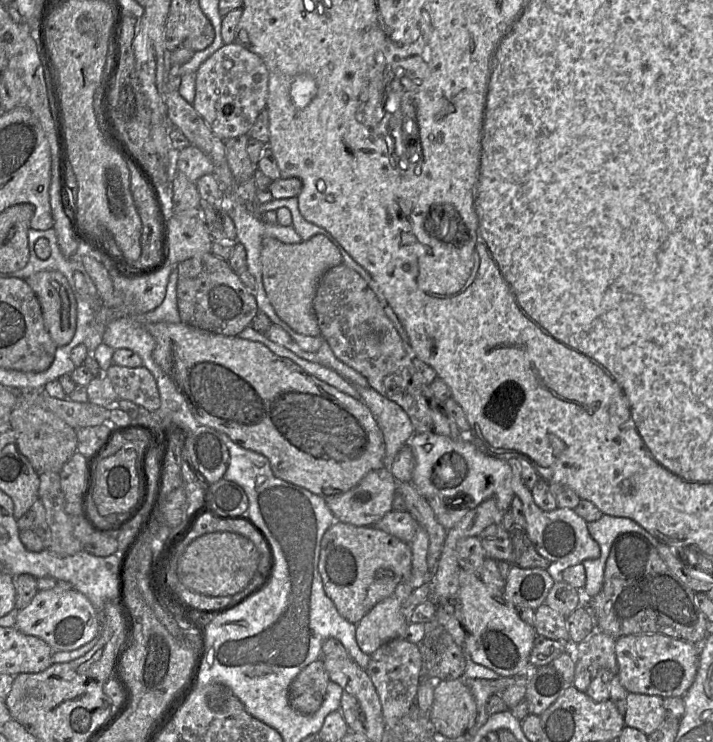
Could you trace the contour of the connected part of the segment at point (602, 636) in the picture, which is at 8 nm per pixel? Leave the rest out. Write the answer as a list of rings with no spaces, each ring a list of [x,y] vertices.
[[[595,631],[585,640],[572,645],[575,657],[573,685],[580,691],[587,691],[591,681],[602,668],[607,668],[614,675],[618,673],[615,653],[616,638],[601,631]]]

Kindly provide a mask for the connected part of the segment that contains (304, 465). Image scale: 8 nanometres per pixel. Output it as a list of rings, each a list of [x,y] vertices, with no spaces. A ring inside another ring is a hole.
[[[159,322],[147,324],[146,329],[156,341],[153,359],[166,373],[186,398],[196,421],[218,432],[226,434],[239,446],[264,455],[270,463],[273,474],[286,482],[307,489],[323,498],[343,494],[356,486],[369,472],[384,467],[385,442],[382,431],[370,409],[360,398],[354,398],[333,386],[308,374],[292,360],[280,357],[259,342],[241,339],[238,336],[224,336],[201,330],[184,323]]]

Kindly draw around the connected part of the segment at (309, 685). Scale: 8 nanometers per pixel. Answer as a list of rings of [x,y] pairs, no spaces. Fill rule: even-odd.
[[[321,659],[307,665],[292,681],[288,691],[290,706],[302,714],[313,714],[321,706],[330,678]]]

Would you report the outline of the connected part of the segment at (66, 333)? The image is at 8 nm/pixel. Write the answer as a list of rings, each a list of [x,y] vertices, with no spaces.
[[[59,271],[37,272],[26,283],[40,303],[44,325],[57,347],[67,345],[76,331],[76,298],[66,277]]]

